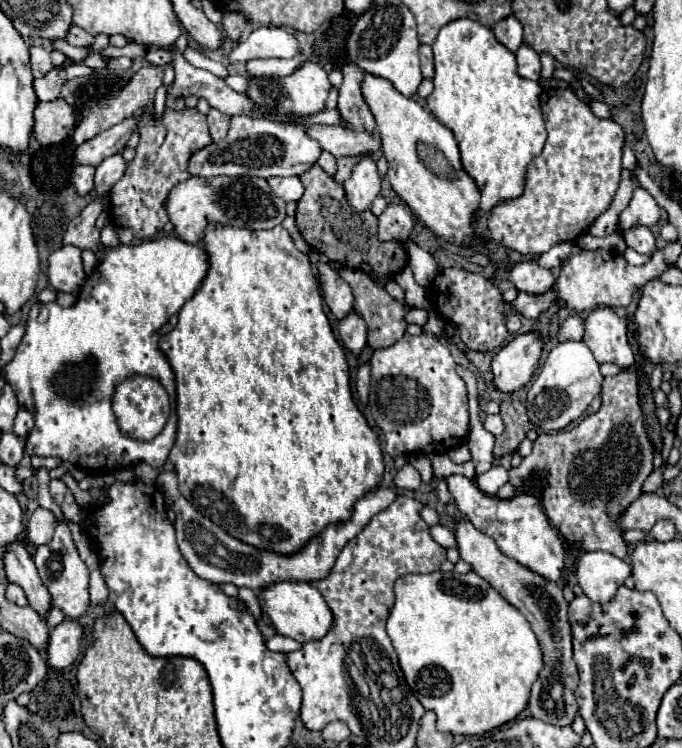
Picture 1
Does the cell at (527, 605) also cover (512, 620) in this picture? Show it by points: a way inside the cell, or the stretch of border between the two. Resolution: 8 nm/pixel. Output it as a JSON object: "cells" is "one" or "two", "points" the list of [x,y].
{"cells":"two","points":[[480,576],[483,580],[487,580],[509,604],[512,604],[525,616],[541,647],[543,666]]}

